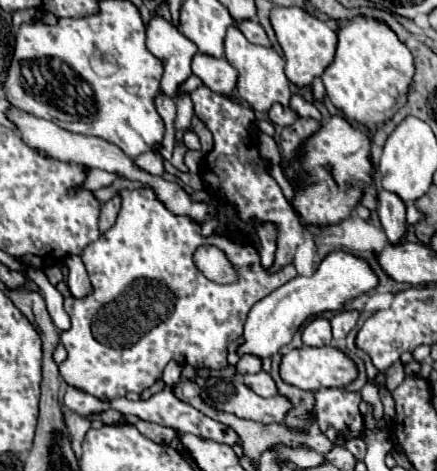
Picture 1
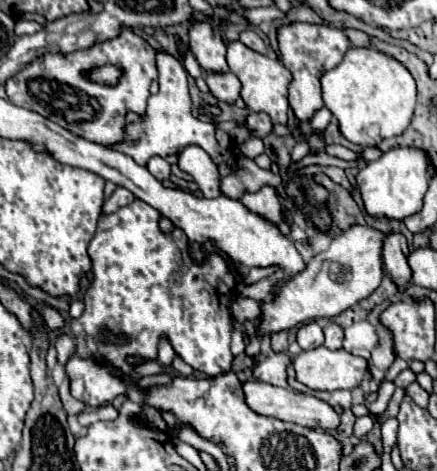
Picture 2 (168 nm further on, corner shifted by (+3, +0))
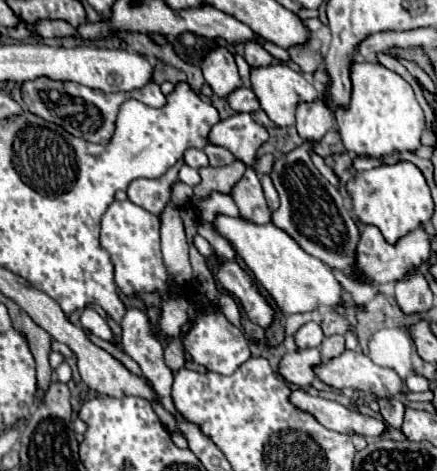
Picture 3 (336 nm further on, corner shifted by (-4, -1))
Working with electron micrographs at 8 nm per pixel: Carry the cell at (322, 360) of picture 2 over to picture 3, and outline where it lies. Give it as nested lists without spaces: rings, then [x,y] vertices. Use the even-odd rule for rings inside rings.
[[[345,350],[341,356],[323,360],[315,368],[319,380],[337,390],[355,388],[365,394],[395,396],[403,390],[403,380],[395,370],[373,364],[365,354]]]

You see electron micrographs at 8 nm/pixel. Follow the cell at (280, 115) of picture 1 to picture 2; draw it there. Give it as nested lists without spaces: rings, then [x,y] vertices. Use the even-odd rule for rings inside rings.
[[[250,113],[242,123],[254,137],[266,137],[272,131],[272,121],[266,113]]]

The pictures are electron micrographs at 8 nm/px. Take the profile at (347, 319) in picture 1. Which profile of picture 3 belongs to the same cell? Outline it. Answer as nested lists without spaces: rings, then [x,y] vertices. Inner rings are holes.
[[[335,334],[335,336],[327,336],[321,344],[321,358],[323,360],[329,360],[329,358],[335,358],[339,354],[345,352],[345,336],[341,334]]]

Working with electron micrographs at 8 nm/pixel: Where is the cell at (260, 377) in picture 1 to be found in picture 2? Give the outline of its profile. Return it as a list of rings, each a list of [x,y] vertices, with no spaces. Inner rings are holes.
[[[288,351],[272,353],[254,367],[254,377],[264,381],[264,383],[270,383],[270,385],[286,387],[290,363],[292,363],[292,355]]]

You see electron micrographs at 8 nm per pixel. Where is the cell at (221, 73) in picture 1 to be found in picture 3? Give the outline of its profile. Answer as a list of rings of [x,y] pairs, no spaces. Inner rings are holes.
[[[241,86],[237,90],[233,90],[229,96],[227,96],[227,102],[229,106],[235,110],[235,112],[255,112],[259,110],[259,100],[257,96],[253,94],[253,90]]]

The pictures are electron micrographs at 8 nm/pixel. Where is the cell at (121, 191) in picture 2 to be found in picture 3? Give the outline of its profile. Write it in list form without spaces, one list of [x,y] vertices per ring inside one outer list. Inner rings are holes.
[[[183,160],[171,166],[159,180],[145,180],[145,178],[133,180],[127,188],[127,198],[133,204],[159,216],[165,204],[171,200],[171,184],[177,180],[177,172],[181,166],[183,166]]]

